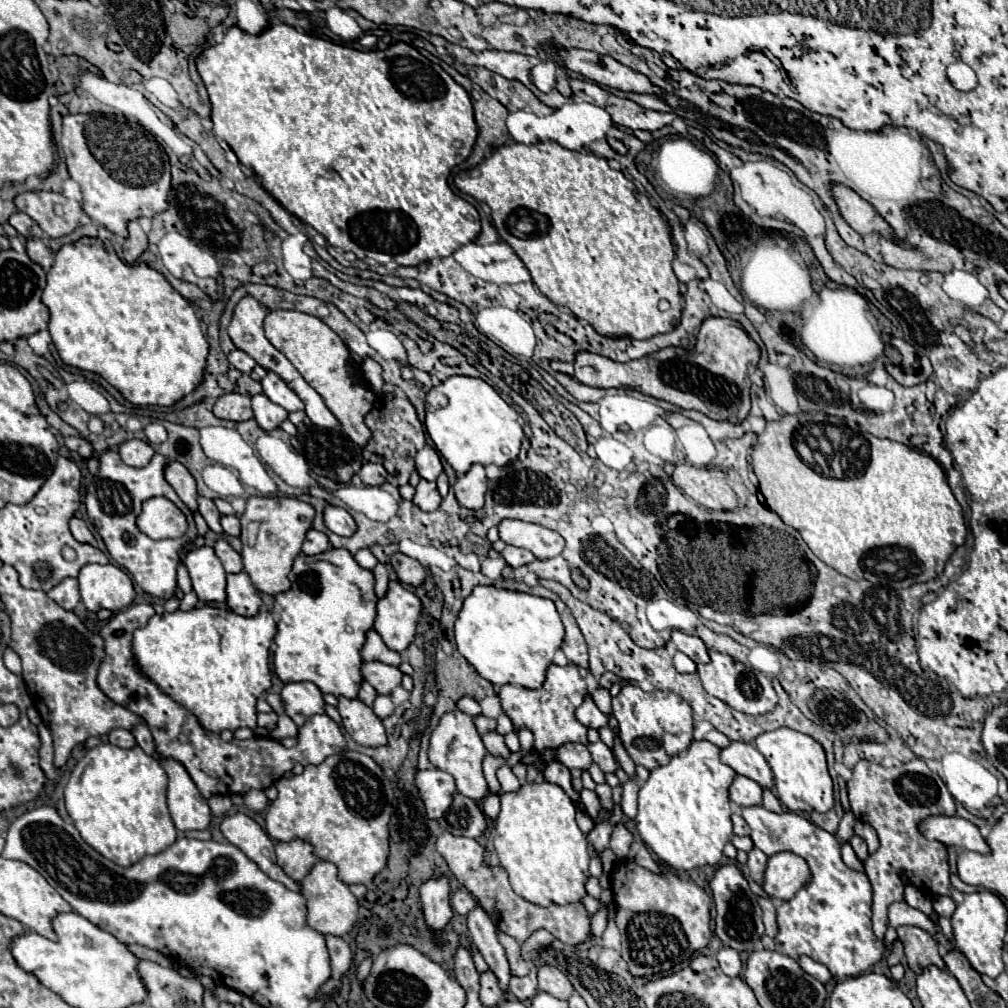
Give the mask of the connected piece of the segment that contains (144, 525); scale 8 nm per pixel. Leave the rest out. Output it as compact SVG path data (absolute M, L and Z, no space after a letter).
M150 498L138 516L138 528L154 540L182 538L188 530L188 522L174 502L166 498Z

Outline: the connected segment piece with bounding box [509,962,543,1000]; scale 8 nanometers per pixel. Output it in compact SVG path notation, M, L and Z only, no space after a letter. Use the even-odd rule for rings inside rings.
M537 962L530 974L526 977L511 976L509 980L509 992L519 1000L531 999L537 991L537 972L543 963Z

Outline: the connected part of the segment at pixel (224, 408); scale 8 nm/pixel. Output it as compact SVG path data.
M226 394L220 396L214 404L214 414L222 420L234 420L234 422L244 422L252 418L252 406L250 398L242 394Z

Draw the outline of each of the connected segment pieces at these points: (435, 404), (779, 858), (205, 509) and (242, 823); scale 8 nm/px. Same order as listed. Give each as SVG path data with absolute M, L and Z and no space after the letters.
M450 376L448 380L440 382L438 386L434 386L428 392L424 426L426 426L426 432L430 434L436 450L446 458L446 462L458 474L466 474L472 464L482 464L482 466L496 464L498 468L502 468L502 466L514 462L518 458L520 442L524 438L522 424L518 420L518 412L510 404L506 404L490 384L486 384L480 378L468 378L468 376Z
M778 852L768 858L762 888L770 898L790 900L808 882L810 870L800 856L792 852Z
M198 498L198 504L200 504L200 510L198 512L204 516L204 520L210 526L210 530L216 532L216 534L222 534L222 526L220 526L220 516L222 514L214 506L214 502L210 498Z
M240 812L228 814L220 824L220 832L226 836L226 840L230 844L240 848L252 862L256 862L258 868L264 874L268 874L272 880L282 882L286 888L290 888L294 892L300 888L294 880L290 880L284 874L284 870L280 866L276 866L274 842L250 816L240 814Z

